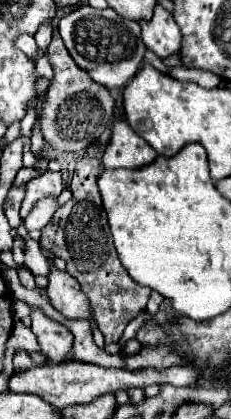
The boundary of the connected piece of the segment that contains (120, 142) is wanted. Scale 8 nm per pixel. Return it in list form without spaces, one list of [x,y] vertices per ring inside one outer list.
[[[115,118],[111,138],[103,154],[105,168],[139,168],[153,162],[157,152],[127,124],[125,118]]]

